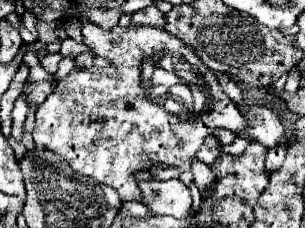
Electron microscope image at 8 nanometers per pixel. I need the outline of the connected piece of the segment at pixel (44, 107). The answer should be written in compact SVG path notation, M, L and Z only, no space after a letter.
M84 23L82 25L82 35L84 35L84 43L98 55L98 57L104 57L110 61L110 65L104 68L91 67L84 69L74 69L64 79L58 81L58 85L54 87L54 91L48 95L48 99L38 107L36 111L36 123L34 123L34 131L32 131L32 137L34 137L34 143L36 145L42 145L46 147L48 151L56 153L56 155L62 155L70 165L72 169L76 171L76 175L86 175L86 177L92 177L94 181L98 183L104 183L104 185L110 185L112 189L118 191L120 195L120 201L142 201L142 193L136 185L136 179L134 179L134 169L144 169L148 161L154 161L154 163L168 163L168 165L174 165L178 167L182 172L188 171L191 168L192 159L196 155L196 151L200 149L202 141L216 129L216 127L224 127L224 129L230 129L232 133L236 133L238 137L244 137L248 139L248 123L242 115L242 111L226 97L226 93L222 91L216 75L196 57L196 53L186 47L182 41L178 41L174 35L166 33L164 29L158 29L158 27L136 27L136 25L130 25L128 29L126 27L114 27L112 31L106 31L106 29L100 29L98 25L94 23Z

